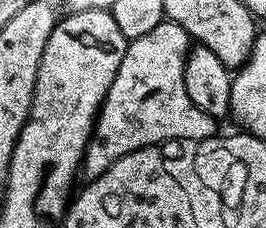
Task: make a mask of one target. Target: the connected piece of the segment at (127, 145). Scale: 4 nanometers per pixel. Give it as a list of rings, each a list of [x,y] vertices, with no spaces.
[[[169,21],[156,25],[152,33],[127,42],[124,61],[120,61],[120,69],[116,69],[116,77],[98,112],[94,133],[82,158],[80,171],[87,180],[98,179],[107,163],[115,161],[117,155],[124,157],[131,148],[138,151],[142,146],[151,145],[151,140],[169,135],[176,141],[215,138],[216,121],[196,109],[184,89],[184,65],[191,46],[186,30]]]

